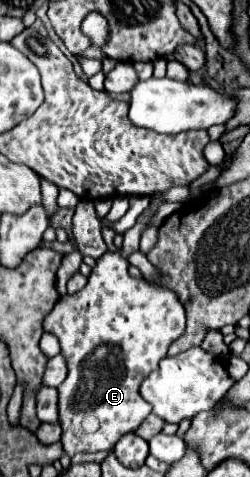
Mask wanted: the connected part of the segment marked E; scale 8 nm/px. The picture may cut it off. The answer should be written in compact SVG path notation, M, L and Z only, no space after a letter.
M153 194L149 208L137 218L137 224L123 234L123 252L105 252L97 260L97 266L91 270L87 286L75 294L61 296L55 308L43 320L43 332L51 332L53 336L57 336L61 354L65 356L69 370L65 382L57 388L59 424L63 428L61 446L69 456L77 452L111 452L121 436L137 430L137 426L151 414L151 406L139 394L141 380L157 368L159 360L167 356L167 348L171 346L171 342L179 338L185 330L185 310L175 292L167 288L157 288L145 278L131 278L127 274L127 256L139 250L139 236L147 228L149 216L161 204L161 194Z

